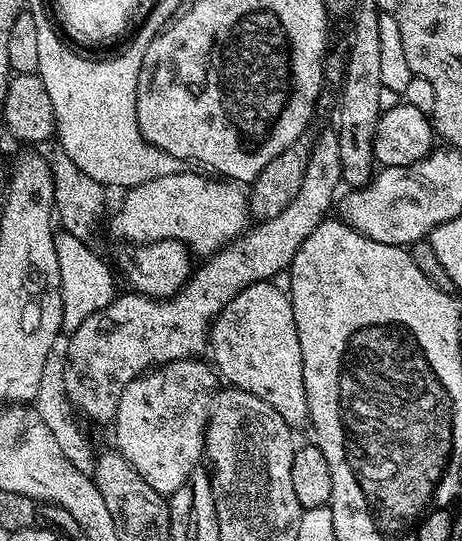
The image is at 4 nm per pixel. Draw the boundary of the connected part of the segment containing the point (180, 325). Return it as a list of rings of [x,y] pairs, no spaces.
[[[330,129],[315,138],[304,169],[304,182],[280,217],[254,225],[258,227],[251,226],[222,250],[215,251],[170,299],[118,293],[103,311],[84,317],[76,330],[69,332],[70,341],[65,344],[64,385],[69,406],[94,423],[109,424],[124,389],[128,389],[133,379],[163,363],[205,356],[210,346],[210,327],[224,305],[248,285],[273,280],[278,277],[274,275],[281,271],[283,274],[289,268],[300,245],[331,214],[330,206],[333,203],[335,206],[338,187],[342,186],[338,133]]]

